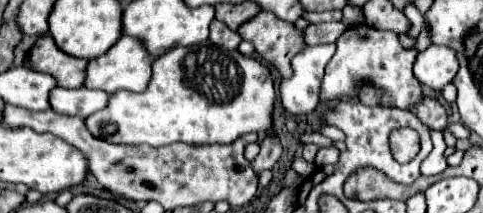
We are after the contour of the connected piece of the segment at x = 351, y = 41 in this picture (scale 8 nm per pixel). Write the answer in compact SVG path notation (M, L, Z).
M352 26L336 42L336 54L326 66L326 76L320 88L322 102L334 102L338 98L356 98L356 80L368 80L380 86L384 92L384 104L394 108L410 108L422 98L422 86L412 74L416 50L400 46L398 36L390 30L376 30L370 26Z

